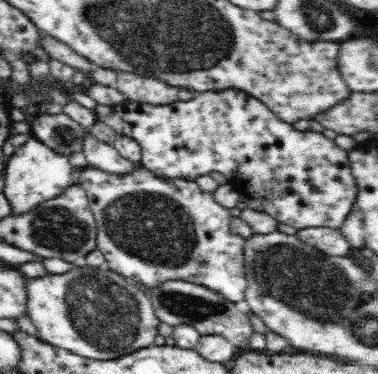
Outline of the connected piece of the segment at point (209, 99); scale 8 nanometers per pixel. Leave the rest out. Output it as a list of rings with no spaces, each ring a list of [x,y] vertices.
[[[226,87],[214,89],[213,91],[197,92],[193,99],[185,101],[172,101],[170,104],[155,105],[146,104],[142,101],[124,99],[121,103],[102,104],[94,103],[93,111],[96,118],[116,129],[118,134],[132,137],[141,146],[141,163],[145,170],[150,171],[154,176],[166,178],[168,180],[185,180],[185,182],[196,182],[200,176],[206,176],[211,172],[219,172],[226,178],[228,184],[240,194],[248,196],[250,200],[262,200],[264,202],[263,211],[274,221],[284,223],[295,229],[326,226],[332,229],[340,229],[340,226],[349,218],[349,213],[353,212],[358,198],[358,180],[352,172],[352,161],[350,161],[349,151],[338,147],[334,140],[327,138],[321,132],[300,131],[293,125],[282,122],[272,112],[268,105],[264,104],[258,97],[251,95],[246,89],[236,87]]]

